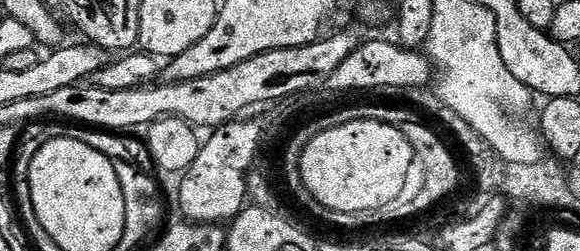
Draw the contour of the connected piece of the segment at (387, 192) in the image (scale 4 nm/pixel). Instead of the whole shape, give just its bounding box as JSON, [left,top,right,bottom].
[302,119,416,216]

